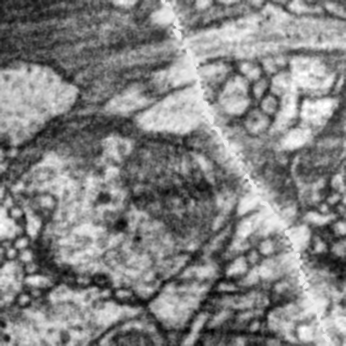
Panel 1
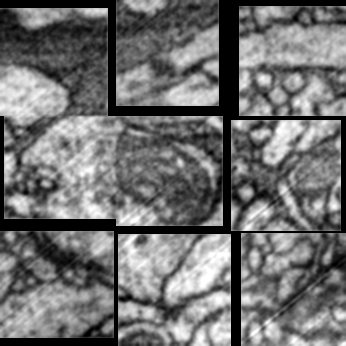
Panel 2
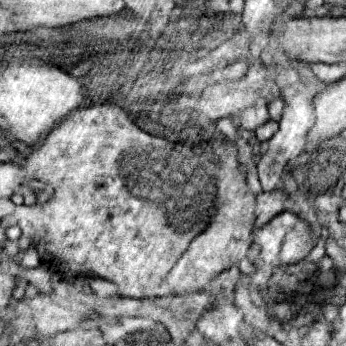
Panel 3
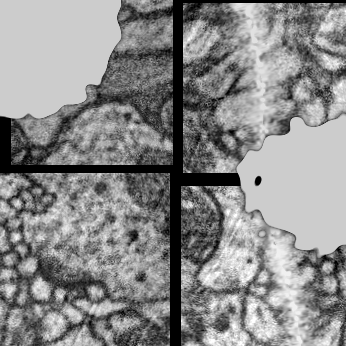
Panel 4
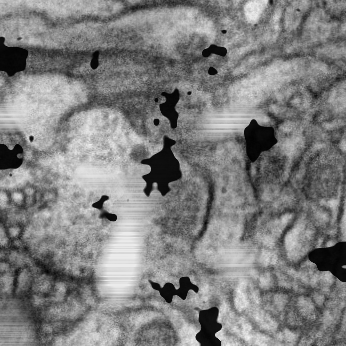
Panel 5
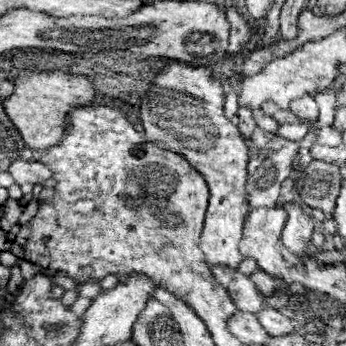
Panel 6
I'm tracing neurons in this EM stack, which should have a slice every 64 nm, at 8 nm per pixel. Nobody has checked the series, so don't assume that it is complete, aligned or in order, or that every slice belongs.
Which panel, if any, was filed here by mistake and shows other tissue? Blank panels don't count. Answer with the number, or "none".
none

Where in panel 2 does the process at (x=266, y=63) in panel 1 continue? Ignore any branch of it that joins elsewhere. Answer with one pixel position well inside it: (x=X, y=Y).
(x=295, y=81)

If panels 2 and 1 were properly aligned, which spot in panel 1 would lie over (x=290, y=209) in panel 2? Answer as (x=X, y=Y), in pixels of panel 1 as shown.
(x=288, y=201)

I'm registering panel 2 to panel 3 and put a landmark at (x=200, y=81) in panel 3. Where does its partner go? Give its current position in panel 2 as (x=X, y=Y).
(x=188, y=71)

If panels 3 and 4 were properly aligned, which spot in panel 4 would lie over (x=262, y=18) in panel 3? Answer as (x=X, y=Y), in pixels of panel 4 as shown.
(x=262, y=8)

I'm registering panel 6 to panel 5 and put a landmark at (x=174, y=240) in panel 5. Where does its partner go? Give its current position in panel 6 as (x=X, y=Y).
(x=174, y=236)

